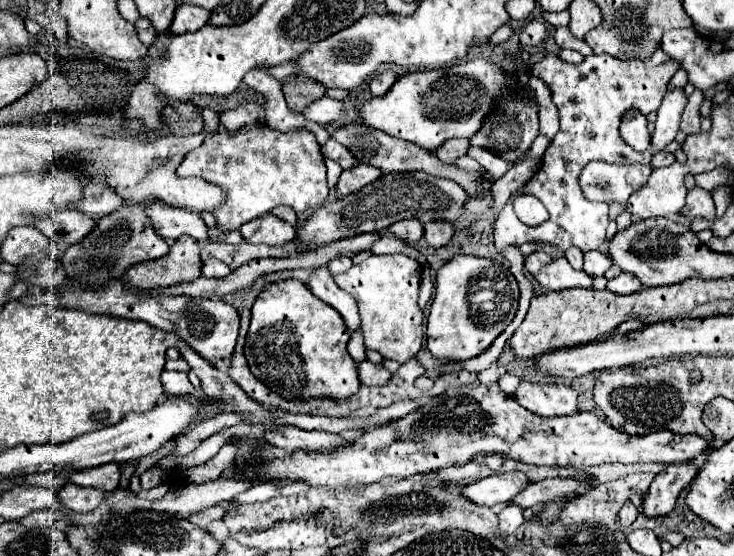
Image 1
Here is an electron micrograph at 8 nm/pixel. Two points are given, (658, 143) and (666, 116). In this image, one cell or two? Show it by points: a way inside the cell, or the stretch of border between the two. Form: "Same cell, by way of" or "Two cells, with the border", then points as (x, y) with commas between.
Same cell, by way of (660, 130)

